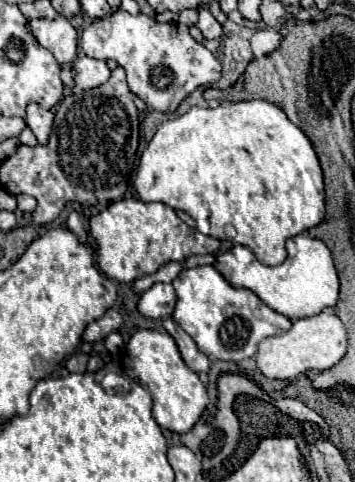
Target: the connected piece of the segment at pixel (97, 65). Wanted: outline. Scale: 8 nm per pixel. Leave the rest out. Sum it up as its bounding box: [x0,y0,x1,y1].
[72,55,110,89]

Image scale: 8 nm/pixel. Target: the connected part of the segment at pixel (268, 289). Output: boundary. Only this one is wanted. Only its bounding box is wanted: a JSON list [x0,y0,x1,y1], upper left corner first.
[214,233,338,319]

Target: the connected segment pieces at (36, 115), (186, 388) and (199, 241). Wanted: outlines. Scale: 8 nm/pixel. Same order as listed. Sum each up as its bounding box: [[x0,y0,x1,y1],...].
[[24,103,54,145],[124,331,208,433],[90,199,220,283]]

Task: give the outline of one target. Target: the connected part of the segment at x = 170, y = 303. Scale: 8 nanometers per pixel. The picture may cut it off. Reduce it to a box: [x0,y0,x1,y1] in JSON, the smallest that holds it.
[138,283,176,319]

